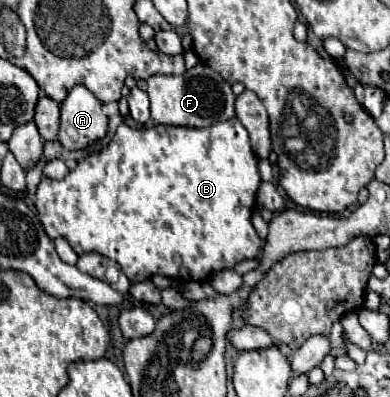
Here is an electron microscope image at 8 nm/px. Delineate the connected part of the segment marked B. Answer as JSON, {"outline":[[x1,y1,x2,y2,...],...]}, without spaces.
{"outline":[[235,117,229,119,229,121,221,121,217,125,205,127,205,129,169,127,169,125,155,125,151,129,131,129,129,125,123,123,123,125,119,125,117,133,113,135,111,143,105,149,81,159,77,169,69,171,69,175,63,181,55,181,55,179,45,177,39,185,39,189,37,189,35,207,39,209,41,223,43,223,47,235,51,239,63,235,63,237,69,239,69,243,71,243,71,247,75,249,77,255,85,253,85,251,95,251,95,253,101,253,101,255,117,261,131,283,145,281,151,275,163,275,163,277,181,279,181,281,207,281,213,273,217,273,221,269,233,269,239,257,243,261,243,259,255,259,259,255,261,239,251,225,255,195,257,195,257,189,259,189,259,183,261,183,257,163,259,163,259,159,249,145,249,133]]}

